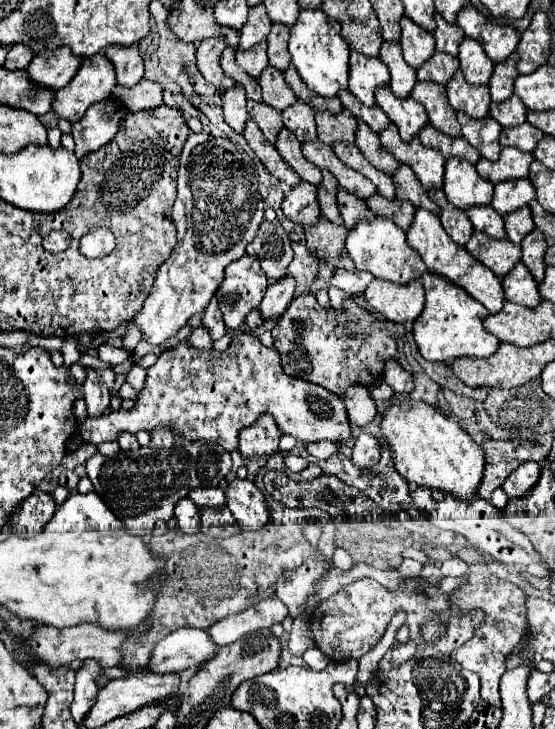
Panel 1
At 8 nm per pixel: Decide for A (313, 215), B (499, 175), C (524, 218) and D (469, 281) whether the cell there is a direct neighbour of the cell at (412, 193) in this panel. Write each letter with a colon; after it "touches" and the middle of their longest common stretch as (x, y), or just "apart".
A: apart
B: apart
C: apart
D: touches (428, 210)

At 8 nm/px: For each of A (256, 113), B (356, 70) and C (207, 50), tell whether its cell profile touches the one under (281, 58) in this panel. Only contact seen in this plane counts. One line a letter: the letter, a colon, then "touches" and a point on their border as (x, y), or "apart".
A: apart
B: apart
C: apart

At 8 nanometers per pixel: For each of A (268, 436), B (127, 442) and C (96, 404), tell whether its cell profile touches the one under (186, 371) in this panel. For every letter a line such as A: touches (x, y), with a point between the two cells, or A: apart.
A: touches (254, 422)
B: touches (124, 433)
C: touches (96, 418)

